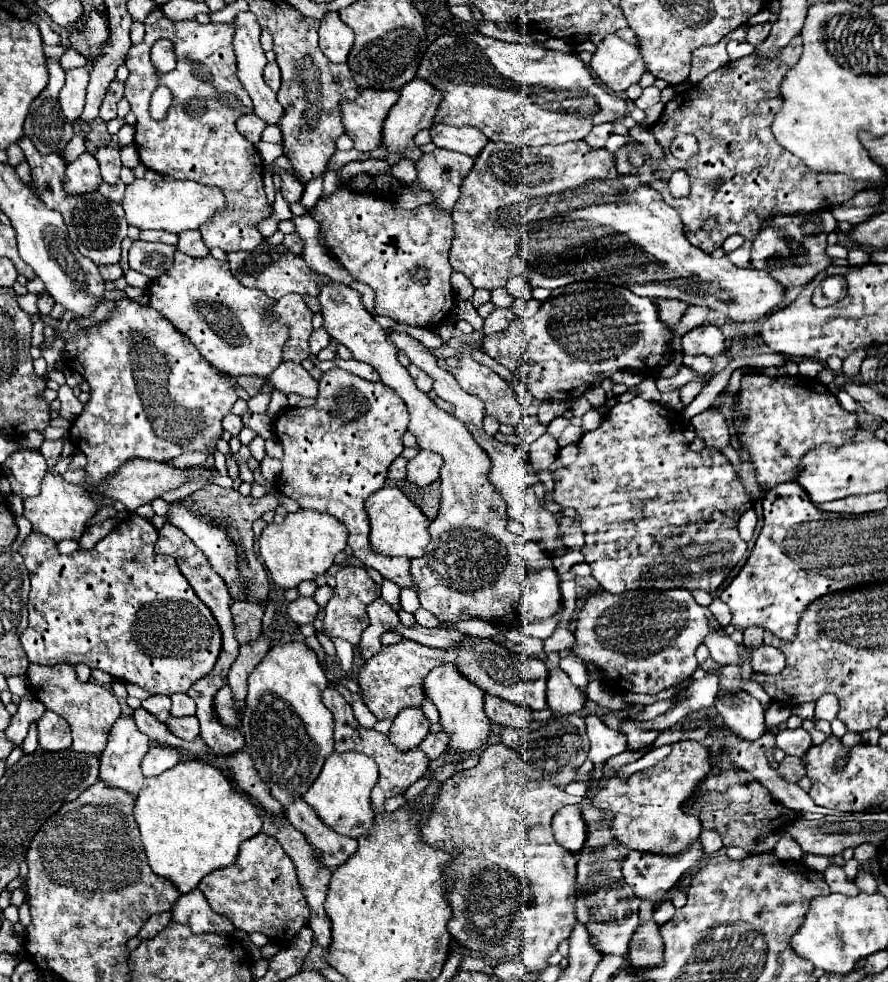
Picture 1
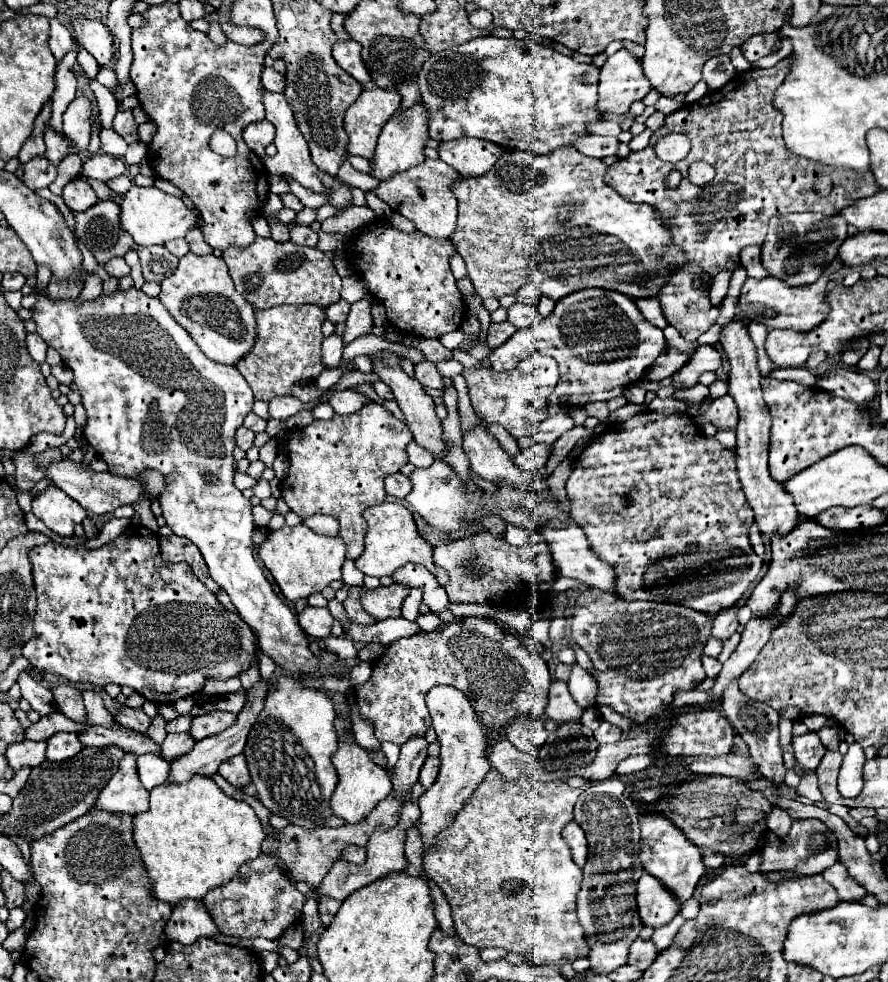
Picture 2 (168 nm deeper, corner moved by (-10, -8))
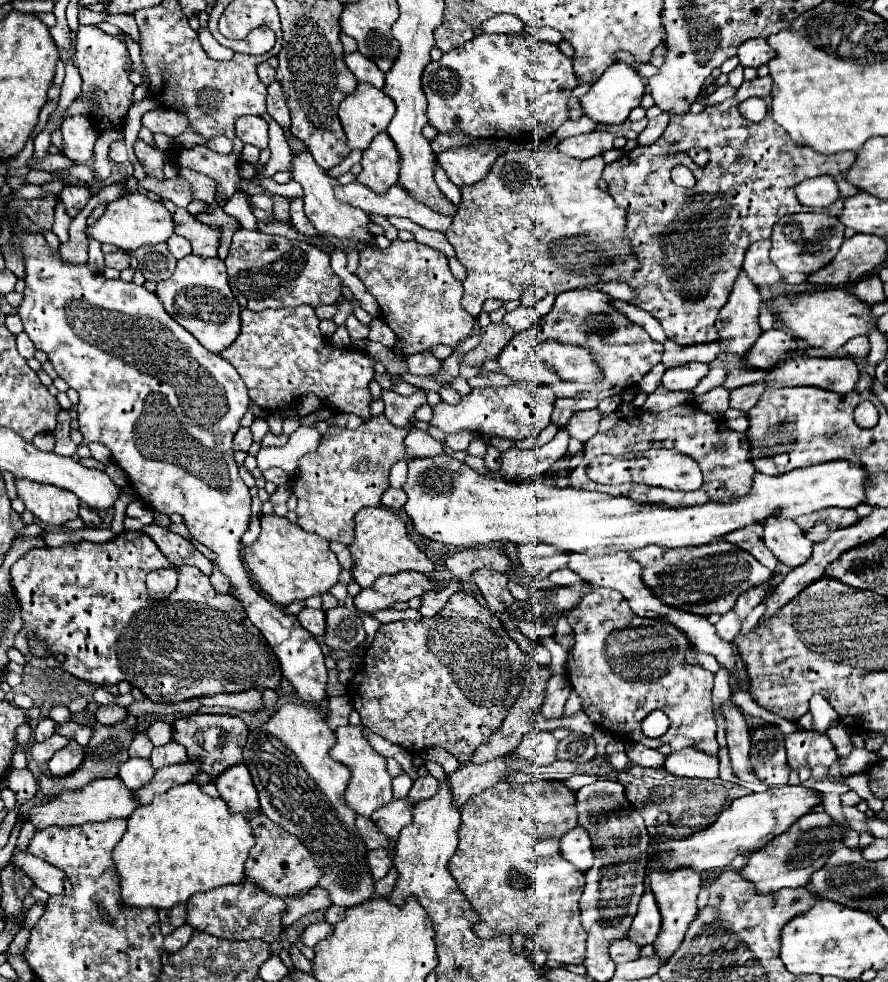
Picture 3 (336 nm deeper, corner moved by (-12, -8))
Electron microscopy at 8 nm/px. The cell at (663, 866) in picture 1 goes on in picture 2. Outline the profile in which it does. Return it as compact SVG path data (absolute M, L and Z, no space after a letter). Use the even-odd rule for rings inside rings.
M645 870L637 882L637 906L641 922L653 928L659 928L675 918L675 914L681 910L681 902L657 880L655 876L649 876Z

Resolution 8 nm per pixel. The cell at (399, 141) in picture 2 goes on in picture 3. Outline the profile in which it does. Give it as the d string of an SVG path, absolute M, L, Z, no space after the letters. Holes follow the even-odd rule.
M381 132L375 136L373 144L365 150L361 160L361 174L357 176L357 182L373 188L373 192L387 192L391 184L397 184L399 176L399 154L395 150L393 140Z

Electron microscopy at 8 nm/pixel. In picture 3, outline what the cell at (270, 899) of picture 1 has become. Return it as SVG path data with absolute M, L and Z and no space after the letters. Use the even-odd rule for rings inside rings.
M251 882L223 886L199 896L191 896L191 900L187 900L187 924L191 924L191 928L195 930L207 932L217 938L237 938L237 940L259 938L265 942L279 940L283 932L281 926L283 912L285 912L285 900L261 892L261 888L257 888Z

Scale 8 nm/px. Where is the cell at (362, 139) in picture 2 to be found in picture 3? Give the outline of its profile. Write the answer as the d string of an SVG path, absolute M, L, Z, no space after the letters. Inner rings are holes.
M359 82L355 92L347 96L337 110L341 126L347 134L351 150L365 150L371 140L383 132L395 114L395 104L383 90Z

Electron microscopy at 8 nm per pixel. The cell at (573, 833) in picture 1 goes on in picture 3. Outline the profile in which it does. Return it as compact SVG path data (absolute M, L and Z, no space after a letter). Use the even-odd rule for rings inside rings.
M573 828L561 838L561 854L579 872L587 872L593 866L593 846L585 828Z

